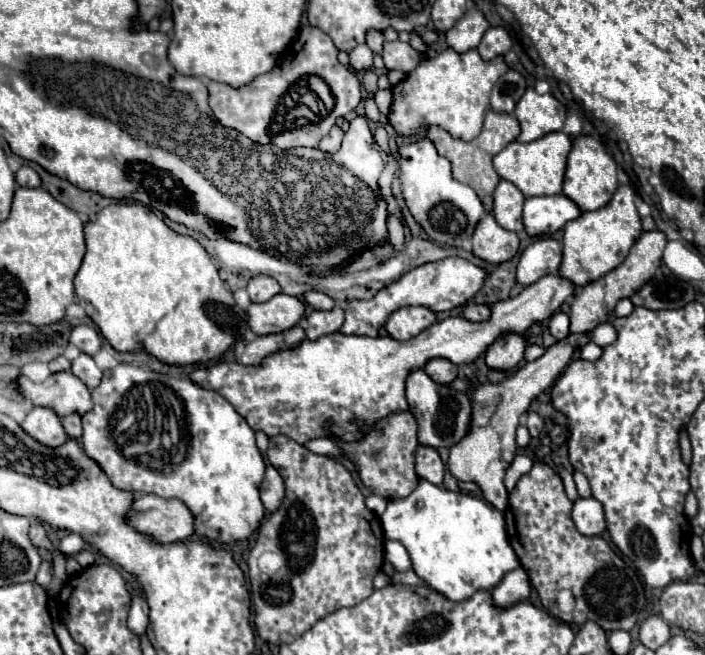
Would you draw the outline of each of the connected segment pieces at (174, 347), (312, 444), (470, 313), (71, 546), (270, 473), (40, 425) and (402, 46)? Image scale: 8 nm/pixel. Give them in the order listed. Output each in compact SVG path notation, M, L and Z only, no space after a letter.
M111 204L103 208L97 214L97 220L85 224L85 242L87 242L87 252L83 258L83 264L75 276L75 294L79 298L79 304L85 308L87 316L97 324L101 334L107 338L107 342L119 350L119 352L141 352L145 350L149 356L157 358L163 364L171 366L193 366L193 364L209 364L217 358L221 358L229 348L235 346L237 340L243 338L243 330L247 330L247 316L237 314L235 310L235 298L231 290L225 288L225 282L219 278L219 270L213 264L211 256L205 252L205 248L193 240L191 236L181 236L175 234L153 210L141 204Z
M315 438L315 440L309 440L305 444L307 450L315 452L315 454L325 454L325 456L341 456L341 450L339 448L333 448L333 442L329 438Z
M467 304L465 308L463 308L463 316L467 318L467 320L475 320L475 322L479 322L479 320L487 320L489 318L489 306L485 306L485 304Z
M67 534L61 538L59 542L59 550L65 554L65 556L73 556L77 552L81 552L85 548L85 542L81 542L81 538L77 538L77 534Z
M267 466L267 472L265 472L263 484L261 484L263 506L269 512L273 512L273 510L277 510L277 506L281 506L281 498L285 498L285 482L273 466Z
M33 408L21 422L21 428L31 438L49 448L57 448L67 440L67 434L61 426L61 418L49 408Z
M395 40L395 42L385 42L383 60L385 60L387 70L401 70L401 72L409 74L411 70L417 68L421 56L407 42Z

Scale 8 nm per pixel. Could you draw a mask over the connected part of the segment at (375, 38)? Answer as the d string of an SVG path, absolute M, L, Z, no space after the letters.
M367 32L367 46L373 50L373 54L381 54L381 46L383 46L383 34L381 32Z

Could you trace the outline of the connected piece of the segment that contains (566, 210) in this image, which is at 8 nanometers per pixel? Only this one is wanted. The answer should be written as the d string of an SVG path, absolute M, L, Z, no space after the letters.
M563 194L527 198L523 206L523 224L529 236L545 236L561 230L569 220L581 216L573 200Z

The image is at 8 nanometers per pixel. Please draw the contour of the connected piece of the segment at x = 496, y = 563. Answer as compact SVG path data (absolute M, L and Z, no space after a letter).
M421 480L405 500L391 500L387 504L387 510L381 514L381 526L385 538L397 540L407 548L415 574L453 602L465 602L465 598L471 598L477 590L493 590L493 586L497 586L497 582L501 582L501 578L509 570L521 566L517 554L507 542L505 512L493 508L485 500L461 492L449 492L445 488L429 484L427 480Z

